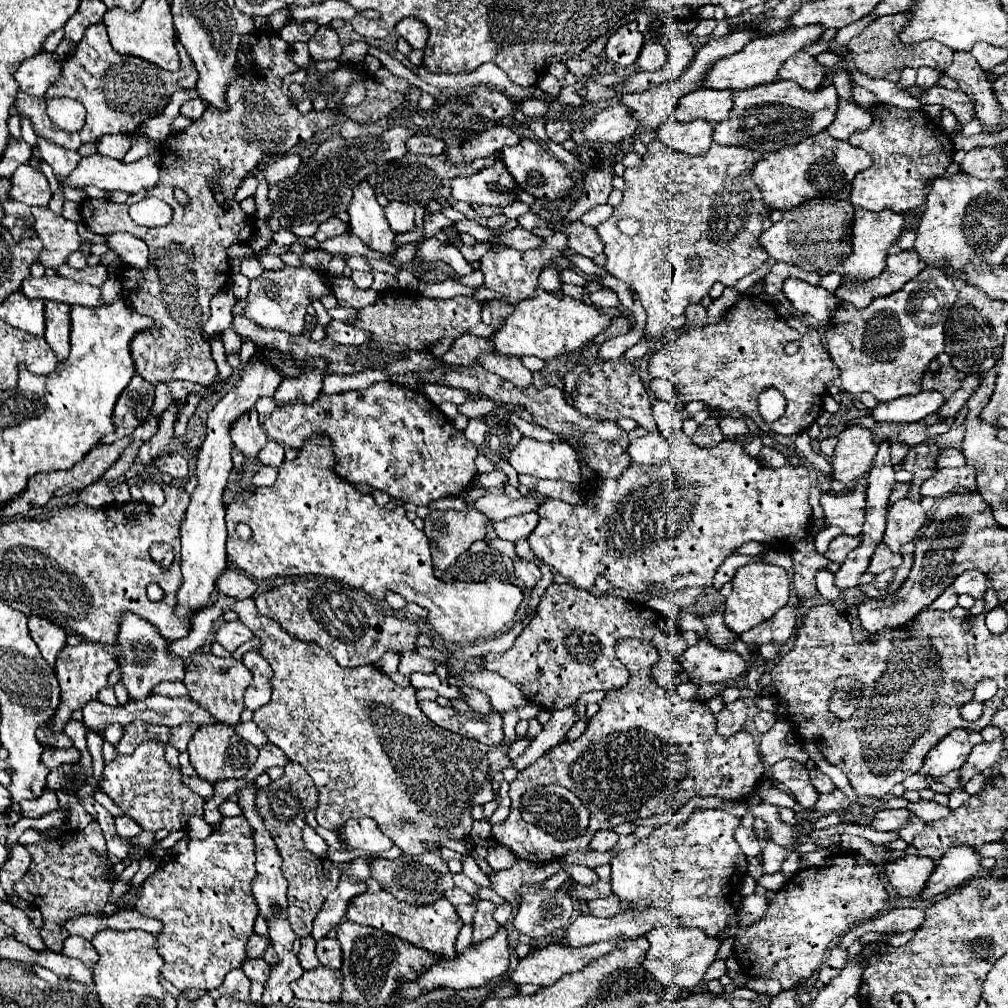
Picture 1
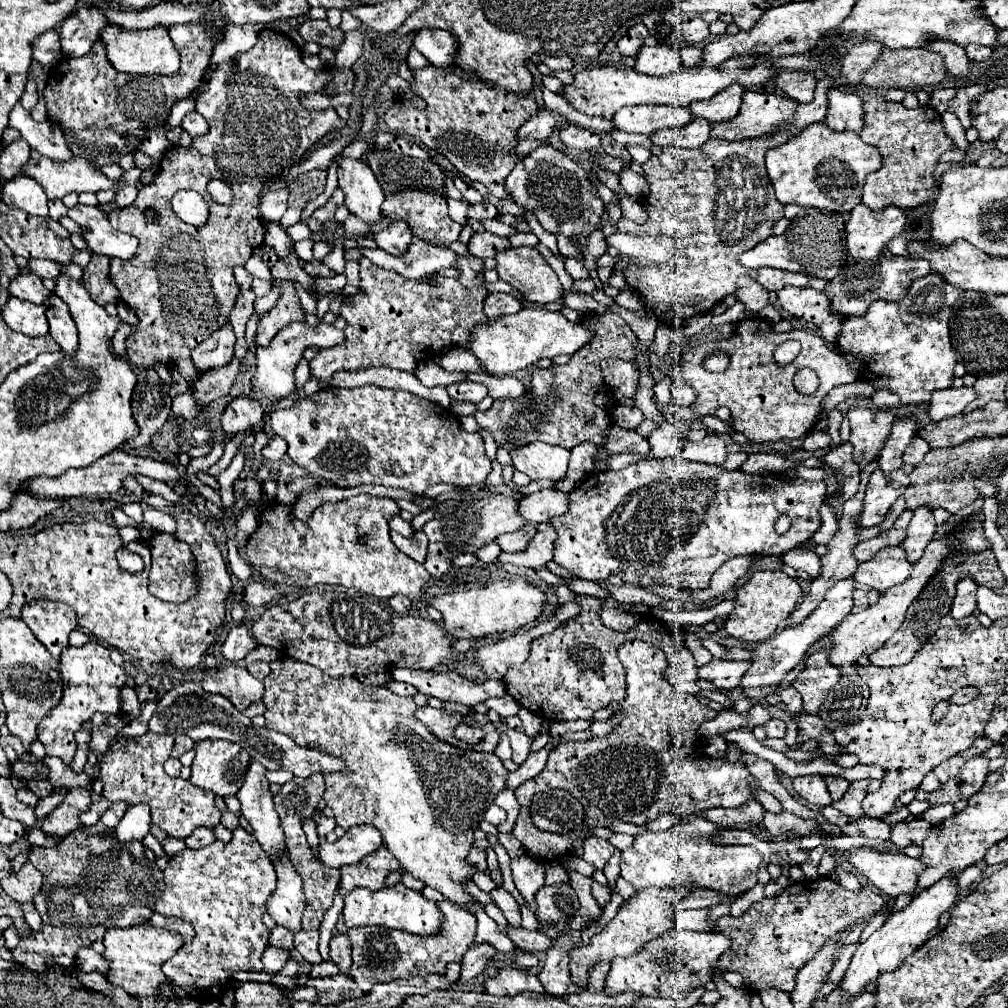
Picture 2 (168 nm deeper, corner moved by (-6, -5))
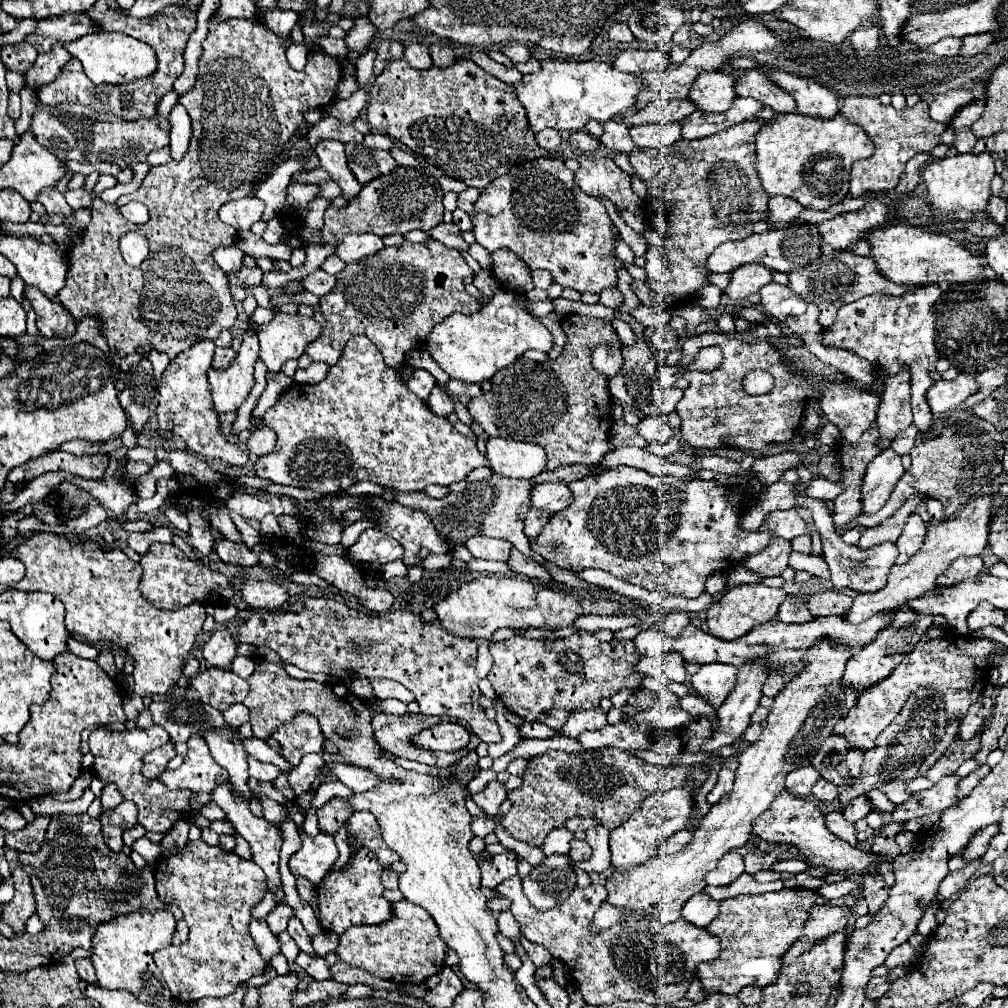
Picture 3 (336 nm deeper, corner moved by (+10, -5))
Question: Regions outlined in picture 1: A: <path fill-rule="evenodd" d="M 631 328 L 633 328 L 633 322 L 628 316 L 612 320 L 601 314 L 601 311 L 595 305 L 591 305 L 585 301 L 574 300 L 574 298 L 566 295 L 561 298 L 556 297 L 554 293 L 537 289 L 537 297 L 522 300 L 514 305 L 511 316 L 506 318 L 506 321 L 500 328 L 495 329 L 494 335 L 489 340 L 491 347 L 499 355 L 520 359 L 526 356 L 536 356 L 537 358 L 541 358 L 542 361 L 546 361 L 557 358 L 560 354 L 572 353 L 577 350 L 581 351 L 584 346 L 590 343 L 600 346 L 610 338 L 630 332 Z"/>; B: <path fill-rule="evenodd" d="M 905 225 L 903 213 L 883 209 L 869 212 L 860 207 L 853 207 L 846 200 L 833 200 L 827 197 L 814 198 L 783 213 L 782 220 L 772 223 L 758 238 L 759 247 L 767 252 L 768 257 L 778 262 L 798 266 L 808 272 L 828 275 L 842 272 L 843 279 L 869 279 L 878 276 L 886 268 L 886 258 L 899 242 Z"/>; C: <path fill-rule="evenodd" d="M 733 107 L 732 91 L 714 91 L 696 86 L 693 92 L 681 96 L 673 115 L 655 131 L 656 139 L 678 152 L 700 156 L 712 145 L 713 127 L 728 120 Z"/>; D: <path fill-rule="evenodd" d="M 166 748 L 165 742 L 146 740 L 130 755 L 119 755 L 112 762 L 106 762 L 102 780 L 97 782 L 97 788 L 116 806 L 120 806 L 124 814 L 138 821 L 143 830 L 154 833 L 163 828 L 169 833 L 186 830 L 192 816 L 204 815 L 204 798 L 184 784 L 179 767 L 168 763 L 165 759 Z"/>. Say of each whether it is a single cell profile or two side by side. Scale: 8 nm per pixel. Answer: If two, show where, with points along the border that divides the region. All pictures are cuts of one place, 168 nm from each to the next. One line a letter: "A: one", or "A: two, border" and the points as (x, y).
A: two, border (612, 320), (602, 330), (592, 342)
B: two, border (854, 207), (853, 219), (850, 224), (851, 252), (842, 264), (842, 271)
C: two, border (673, 114), (680, 121), (689, 121), (699, 117), (712, 127)
D: one

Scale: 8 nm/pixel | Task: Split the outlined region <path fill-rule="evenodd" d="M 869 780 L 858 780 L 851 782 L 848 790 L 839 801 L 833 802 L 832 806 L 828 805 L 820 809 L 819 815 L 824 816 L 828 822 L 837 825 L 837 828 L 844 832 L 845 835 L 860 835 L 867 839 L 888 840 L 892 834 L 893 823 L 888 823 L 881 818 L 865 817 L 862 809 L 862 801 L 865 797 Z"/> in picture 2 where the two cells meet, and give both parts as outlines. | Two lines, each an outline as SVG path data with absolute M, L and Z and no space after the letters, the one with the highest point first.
M858 780L851 782L848 790L839 801L833 802L832 807L844 813L848 818L860 818L864 816L862 801L865 797L869 780Z
M830 805L822 807L819 815L824 816L828 822L837 825L845 835L860 835L867 839L888 840L892 834L893 823L888 823L881 818L862 816L848 818L844 813Z

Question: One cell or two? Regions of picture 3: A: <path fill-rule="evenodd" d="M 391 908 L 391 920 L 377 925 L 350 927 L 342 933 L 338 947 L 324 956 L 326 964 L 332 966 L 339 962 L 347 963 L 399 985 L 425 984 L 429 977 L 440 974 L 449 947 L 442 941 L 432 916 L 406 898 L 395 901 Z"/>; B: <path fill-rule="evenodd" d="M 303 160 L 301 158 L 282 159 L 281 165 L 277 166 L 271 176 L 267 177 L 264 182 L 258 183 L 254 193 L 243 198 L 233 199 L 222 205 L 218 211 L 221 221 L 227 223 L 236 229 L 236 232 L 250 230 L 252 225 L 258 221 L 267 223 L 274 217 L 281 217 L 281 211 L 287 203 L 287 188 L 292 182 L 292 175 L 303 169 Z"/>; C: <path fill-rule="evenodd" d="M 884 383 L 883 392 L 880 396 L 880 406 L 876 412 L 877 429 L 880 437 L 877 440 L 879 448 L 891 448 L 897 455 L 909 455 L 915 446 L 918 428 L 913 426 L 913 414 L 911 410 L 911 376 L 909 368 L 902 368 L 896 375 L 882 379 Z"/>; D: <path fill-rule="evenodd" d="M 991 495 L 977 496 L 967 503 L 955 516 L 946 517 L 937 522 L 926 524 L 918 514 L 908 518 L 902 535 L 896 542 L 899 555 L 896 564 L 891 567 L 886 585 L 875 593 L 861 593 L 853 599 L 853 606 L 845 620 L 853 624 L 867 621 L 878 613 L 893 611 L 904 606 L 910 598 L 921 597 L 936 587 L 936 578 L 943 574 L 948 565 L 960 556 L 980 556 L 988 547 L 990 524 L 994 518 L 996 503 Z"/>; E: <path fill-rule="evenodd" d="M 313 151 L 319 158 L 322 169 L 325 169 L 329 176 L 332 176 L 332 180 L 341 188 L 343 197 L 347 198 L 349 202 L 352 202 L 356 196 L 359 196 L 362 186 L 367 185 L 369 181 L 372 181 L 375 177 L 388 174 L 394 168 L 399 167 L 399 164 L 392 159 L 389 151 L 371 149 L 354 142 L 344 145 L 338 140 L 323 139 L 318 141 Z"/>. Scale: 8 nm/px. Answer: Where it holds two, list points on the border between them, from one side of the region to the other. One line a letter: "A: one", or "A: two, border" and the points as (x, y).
A: one
B: two, border (254, 193), (263, 204), (261, 219)
C: two, border (912, 426), (910, 425), (900, 430), (891, 439), (890, 447)
D: two, border (927, 524), (926, 533), (919, 548), (906, 562), (896, 564)
E: two, border (345, 145), (344, 155), (347, 167), (362, 185)

